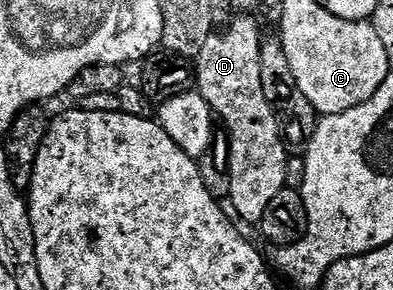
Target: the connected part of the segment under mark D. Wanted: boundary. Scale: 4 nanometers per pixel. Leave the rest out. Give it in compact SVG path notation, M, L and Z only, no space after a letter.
M242 16L230 24L230 29L223 36L211 34L208 42L204 42L204 50L196 57L196 88L208 102L210 111L219 121L222 120L224 131L230 137L230 194L228 204L231 204L248 223L261 225L264 210L268 210L272 198L287 187L286 151L288 145L282 138L282 130L278 126L278 113L275 112L272 101L267 98L264 82L260 74L262 65L262 46L264 35L258 29L258 24L250 16Z

